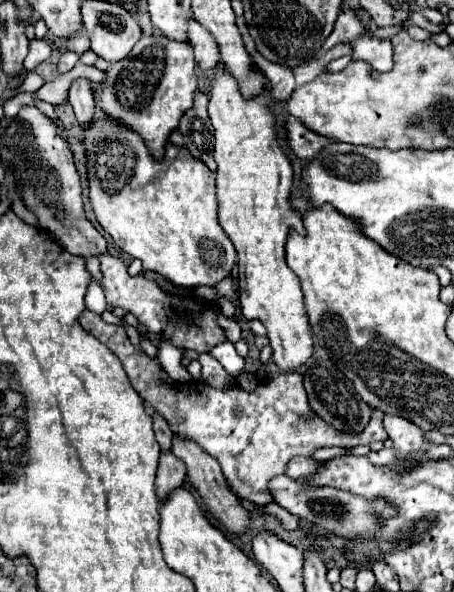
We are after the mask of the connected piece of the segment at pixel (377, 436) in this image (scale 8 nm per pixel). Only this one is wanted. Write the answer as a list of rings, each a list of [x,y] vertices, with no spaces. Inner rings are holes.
[[[84,310],[78,322],[88,334],[96,336],[120,358],[134,390],[160,416],[166,418],[176,438],[196,442],[204,452],[220,462],[222,474],[238,498],[246,498],[254,504],[270,504],[266,482],[278,474],[284,474],[288,460],[296,454],[312,456],[312,452],[322,446],[358,446],[386,440],[382,412],[378,410],[372,412],[372,418],[362,434],[338,434],[338,430],[326,426],[326,422],[310,412],[302,376],[296,372],[278,374],[276,378],[266,380],[266,384],[258,384],[254,392],[244,392],[240,388],[214,390],[204,382],[176,382],[158,366],[156,360],[146,356],[128,340],[122,326],[106,324],[90,310]],[[302,414],[310,414],[312,418],[302,422]]]

